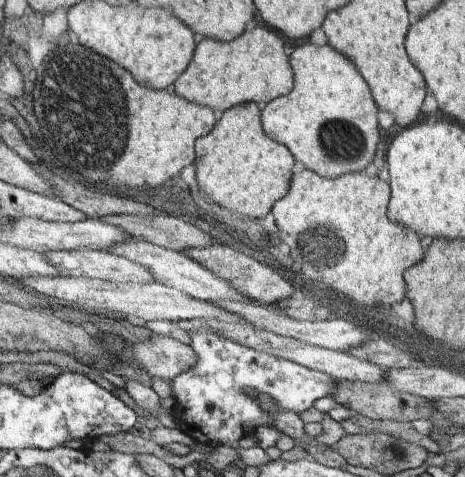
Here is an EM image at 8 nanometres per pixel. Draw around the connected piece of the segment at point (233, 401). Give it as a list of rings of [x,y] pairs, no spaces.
[[[202,330],[191,332],[190,344],[197,352],[198,361],[192,369],[182,372],[174,378],[173,397],[178,407],[182,409],[184,430],[192,437],[197,437],[203,442],[216,445],[237,446],[238,440],[247,435],[254,435],[255,429],[260,426],[272,425],[272,415],[261,407],[260,401],[255,398],[255,393],[262,392],[268,395],[271,403],[283,410],[293,411],[300,415],[308,407],[312,407],[314,399],[333,395],[333,387],[336,381],[324,372],[311,370],[302,364],[256,351],[236,341],[226,339],[216,332]]]

